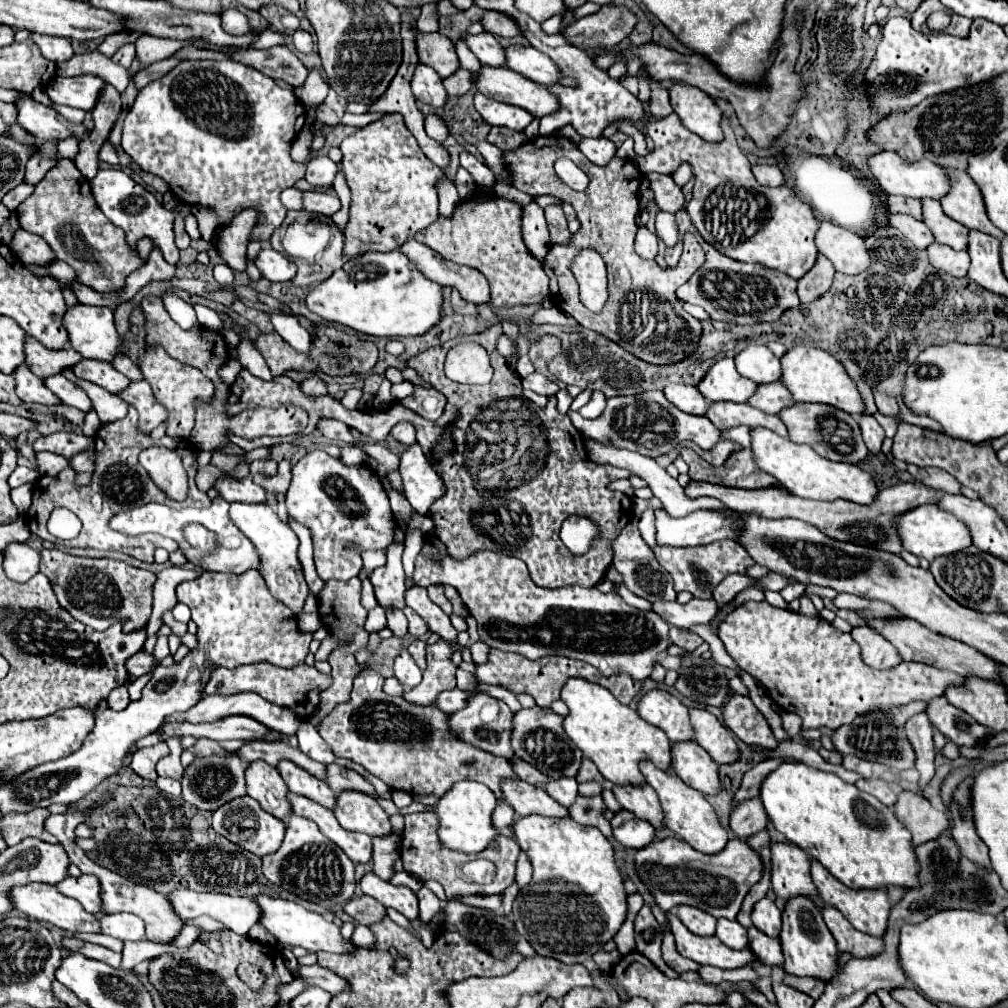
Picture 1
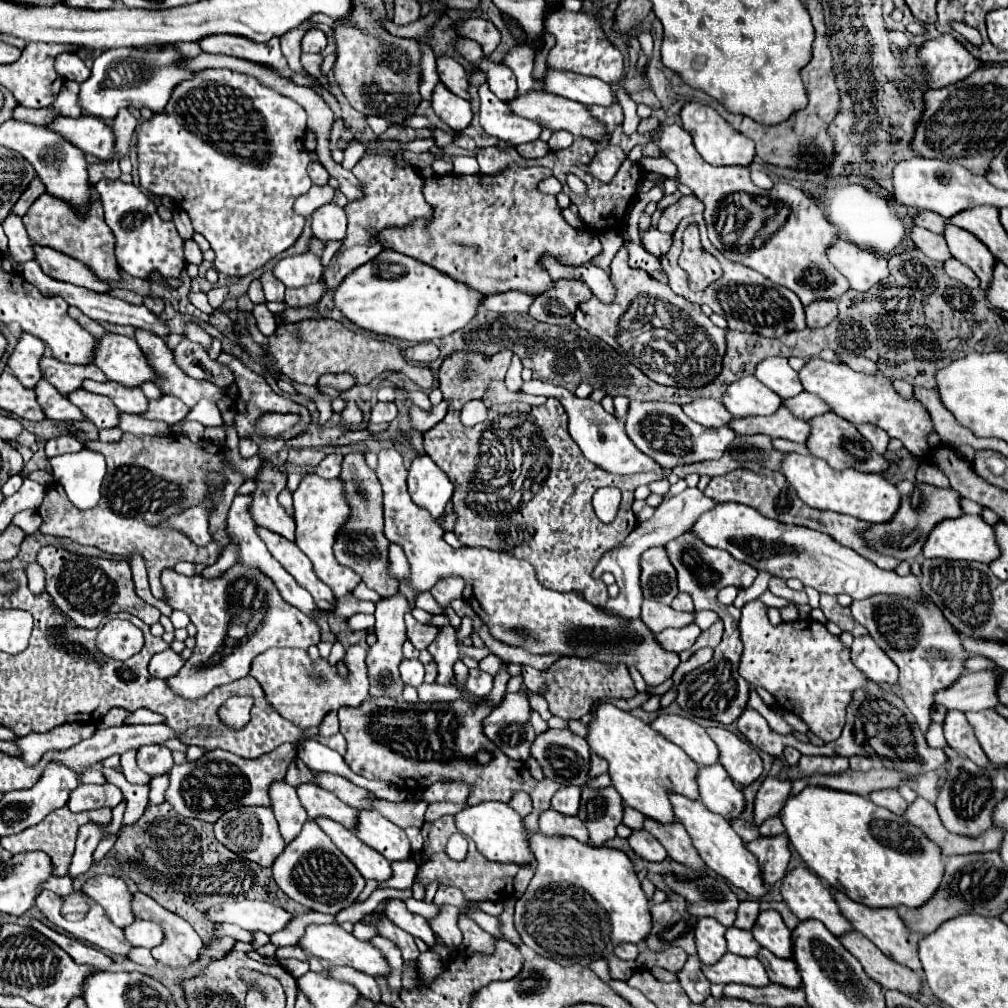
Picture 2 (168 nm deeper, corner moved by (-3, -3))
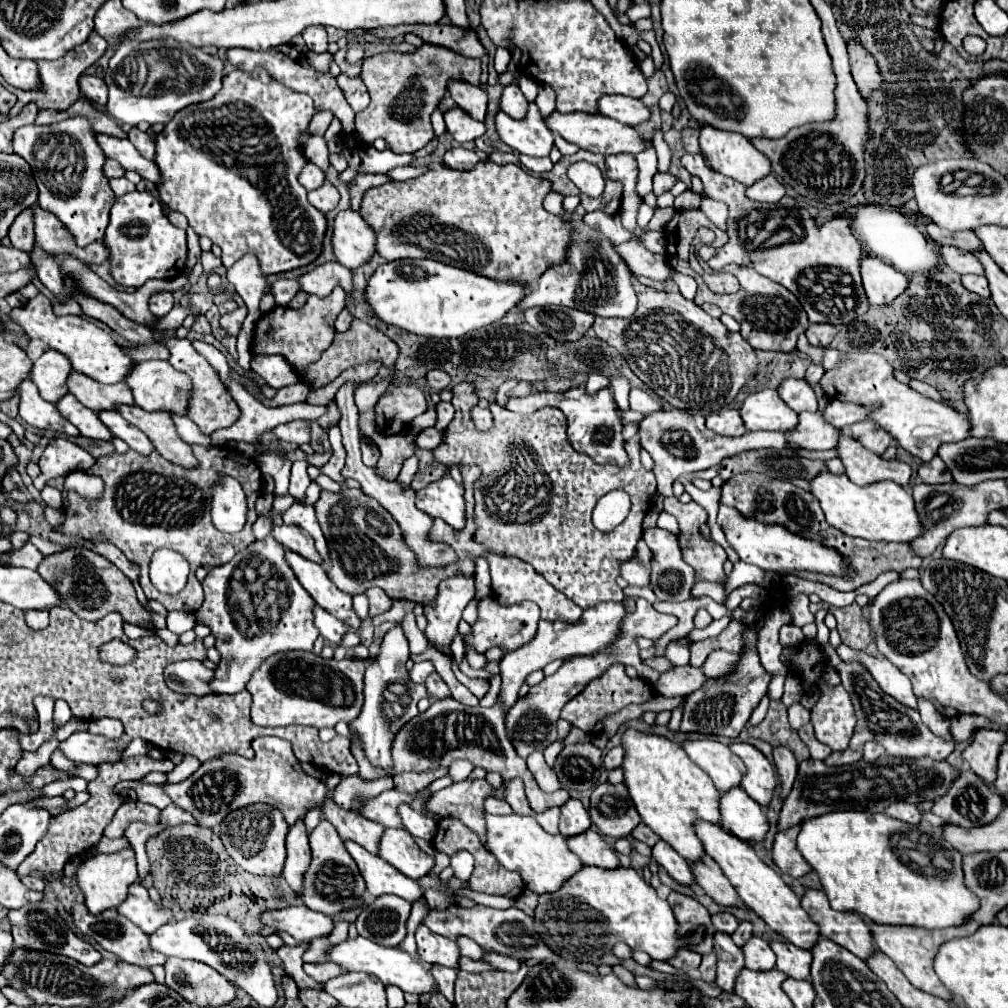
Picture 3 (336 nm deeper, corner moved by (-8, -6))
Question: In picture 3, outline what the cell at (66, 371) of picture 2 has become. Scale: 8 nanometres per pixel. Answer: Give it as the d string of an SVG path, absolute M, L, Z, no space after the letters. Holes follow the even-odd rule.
M72 371L68 375L68 391L88 409L94 411L102 411L102 409L114 409L114 405L126 403L126 405L134 405L130 387L124 381L118 381L114 385L104 385L98 383L78 371Z

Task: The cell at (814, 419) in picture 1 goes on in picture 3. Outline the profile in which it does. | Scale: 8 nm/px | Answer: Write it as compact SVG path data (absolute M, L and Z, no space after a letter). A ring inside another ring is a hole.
M840 433L838 437L838 445L836 445L838 457L846 467L846 475L850 477L850 481L858 483L858 485L870 485L874 481L894 481L898 485L908 485L910 481L910 465L896 461L896 459L882 459L876 453L870 453L866 447L858 445L858 441L854 441L852 435L848 433Z

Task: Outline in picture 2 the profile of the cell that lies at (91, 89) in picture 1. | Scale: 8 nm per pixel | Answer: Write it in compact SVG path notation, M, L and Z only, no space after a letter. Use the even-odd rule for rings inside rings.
M163 46L155 52L145 52L143 48L113 48L105 50L91 68L91 78L81 84L79 104L83 112L97 116L101 120L113 120L123 108L149 108L151 112L161 112L169 102L169 94L179 86L185 78L193 78L193 70L185 70L185 66L177 66L177 62L185 62L183 56L173 46Z

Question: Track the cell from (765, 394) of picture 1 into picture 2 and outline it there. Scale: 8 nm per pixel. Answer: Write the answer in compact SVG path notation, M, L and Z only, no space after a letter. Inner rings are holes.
M801 392L795 398L783 400L783 406L793 410L793 414L797 418L803 418L803 420L811 420L815 416L821 416L821 414L829 412L829 406L825 406L825 402L821 402L821 398L809 394L809 392Z

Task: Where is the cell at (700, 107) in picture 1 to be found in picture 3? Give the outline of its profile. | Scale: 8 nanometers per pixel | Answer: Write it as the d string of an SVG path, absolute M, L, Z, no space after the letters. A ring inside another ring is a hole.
M702 125L700 127L700 149L702 149L702 155L704 155L706 163L714 171L718 171L722 175L728 175L728 177L732 177L732 179L736 179L736 181L740 181L748 187L754 181L758 181L758 179L762 179L770 173L770 161L744 135L722 131L722 129L716 129L712 125Z

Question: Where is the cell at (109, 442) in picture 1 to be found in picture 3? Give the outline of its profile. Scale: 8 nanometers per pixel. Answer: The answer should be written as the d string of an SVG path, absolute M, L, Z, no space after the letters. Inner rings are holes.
M190 445L194 451L194 457L198 459L198 465L192 469L186 469L182 465L176 465L168 459L164 459L156 449L150 455L140 455L134 449L128 449L126 453L110 453L104 455L100 459L96 459L92 473L98 473L104 477L106 489L104 489L104 497L102 501L82 501L82 497L78 497L76 493L68 493L68 505L64 507L64 523L54 527L54 531L76 537L76 539L86 539L86 541L104 541L104 543L112 543L116 545L130 561L136 561L142 571L140 571L140 585L146 593L148 599L154 599L158 603L162 603L168 611L180 609L180 611L194 611L198 609L198 605L202 605L202 585L198 585L198 579L194 577L194 571L198 567L218 567L228 563L236 553L242 551L242 541L244 541L244 549L254 541L252 537L252 523L256 521L256 513L254 513L254 501L260 495L260 467L254 459L250 457L240 457L240 453L234 447L204 447L204 445ZM218 473L230 473L234 479L238 479L242 483L242 489L246 493L246 503L248 503L248 519L246 525L240 533L228 535L228 533L220 533L212 521L210 521L210 481L214 481L214 477L218 477ZM160 547L168 547L176 553L180 553L188 563L190 563L190 577L186 587L178 593L178 595L164 595L160 591L154 589L154 585L148 579L148 565L152 559L152 553Z

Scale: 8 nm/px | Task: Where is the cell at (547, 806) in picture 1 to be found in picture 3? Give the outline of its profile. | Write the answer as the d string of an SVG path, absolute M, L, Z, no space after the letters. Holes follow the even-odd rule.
M588 829L586 833L566 837L566 843L570 851L578 853L578 857L586 865L598 865L598 867L608 867L608 869L618 867L616 851L612 851L610 845L602 839L602 835L592 829Z

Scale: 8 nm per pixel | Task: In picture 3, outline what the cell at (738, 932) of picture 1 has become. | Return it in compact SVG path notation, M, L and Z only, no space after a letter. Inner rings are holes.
M752 935L744 947L744 963L748 969L754 969L754 971L768 971L774 967L776 963L776 957L774 957L774 951L770 949L768 941L764 941L762 937L756 937Z

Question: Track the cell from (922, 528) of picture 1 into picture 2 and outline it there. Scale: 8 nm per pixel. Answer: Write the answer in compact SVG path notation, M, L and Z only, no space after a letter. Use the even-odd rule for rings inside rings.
M963 514L955 520L945 520L935 526L933 534L927 538L923 546L923 556L925 558L947 558L947 560L977 560L977 562L991 564L1001 554L999 554L995 530L981 516Z

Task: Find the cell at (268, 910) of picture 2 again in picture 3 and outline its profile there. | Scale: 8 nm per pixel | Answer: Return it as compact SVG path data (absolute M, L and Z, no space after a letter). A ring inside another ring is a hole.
M294 905L294 907L284 907L284 909L274 909L274 911L264 911L260 915L262 923L266 927L290 933L298 943L312 941L314 937L326 935L332 931L332 917L322 915L318 911L308 909L306 905Z

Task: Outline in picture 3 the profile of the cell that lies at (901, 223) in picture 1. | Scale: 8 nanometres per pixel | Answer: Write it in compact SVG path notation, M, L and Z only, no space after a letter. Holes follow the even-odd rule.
M942 245L940 247L940 257L942 257L942 261L948 269L952 269L960 275L962 273L982 275L982 265L970 251L962 251L962 249L952 247L952 245Z

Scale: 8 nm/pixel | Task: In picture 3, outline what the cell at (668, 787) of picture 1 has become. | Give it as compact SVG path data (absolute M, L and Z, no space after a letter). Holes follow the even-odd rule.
M698 821L694 825L694 831L698 835L698 839L702 841L706 853L720 865L722 873L730 879L732 887L738 891L740 899L754 909L776 933L784 935L790 943L802 947L802 949L812 949L814 941L818 941L820 933L818 927L814 927L814 923L810 923L810 917L806 915L806 911L800 907L800 899L794 895L794 891L782 881L782 877L768 867L752 849L752 845L748 841L740 841L738 837L734 837L732 833L728 833L724 827L718 827L718 823L710 823L710 821Z

